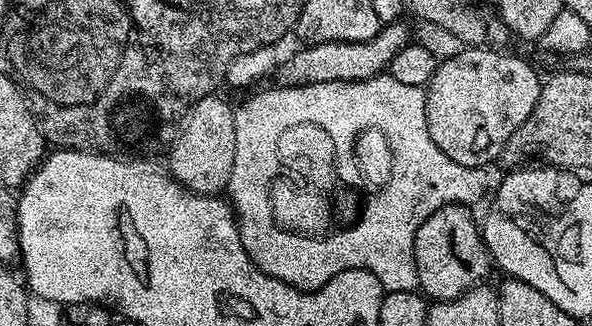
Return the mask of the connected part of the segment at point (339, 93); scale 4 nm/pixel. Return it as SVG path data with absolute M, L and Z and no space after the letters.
M381 75L381 76L379 76L379 77L371 77L371 78L370 78L370 79L366 79L366 80L365 80L365 81L335 81L335 82L334 82L334 83L314 83L314 84L313 84L313 85L298 85L298 86L295 86L295 87L288 87L288 88L284 88L284 87L275 87L275 88L276 88L276 89L268 89L268 90L266 90L266 91L265 91L265 93L264 93L264 94L260 94L260 93L256 93L256 92L253 92L253 93L252 93L252 94L251 94L251 95L248 95L248 96L252 96L252 95L253 95L253 97L248 97L248 98L246 98L246 99L245 99L245 101L244 101L244 110L242 110L242 111L241 111L241 110L239 110L239 111L236 111L236 112L234 112L234 147L235 147L235 148L236 148L236 150L235 150L235 151L234 151L234 167L233 167L233 168L232 168L232 170L231 170L231 171L230 171L230 183L229 183L229 184L228 184L228 187L227 187L227 190L226 190L226 197L227 197L227 200L228 200L228 201L229 201L229 202L230 202L230 204L231 204L231 207L232 207L232 211L233 211L233 214L234 214L234 216L235 216L235 218L236 218L236 226L237 226L237 227L238 227L238 231L239 231L239 232L240 232L240 238L241 238L241 239L242 239L242 247L246 247L246 255L250 255L250 259L251 259L251 260L252 260L252 262L254 262L254 263L255 263L255 264L256 264L256 265L257 265L257 267L258 267L258 268L259 268L259 269L261 269L261 271L262 271L262 272L263 272L263 273L265 273L265 274L266 274L266 275L270 275L270 276L271 276L271 277L273 277L273 278L274 278L274 279L282 279L282 283L286 283L286 284L287 284L287 285L289 285L289 286L290 286L290 287L294 287L294 288L295 288L295 289L300 289L300 288L301 288L301 287L303 287L303 285L304 285L304 275L306 275L306 273L310 273L310 275L308 275L308 285L312 285L312 286L314 286L314 281L312 281L312 279L314 279L314 269L306 269L306 263L314 263L314 249L312 249L312 247L314 247L314 245L312 245L312 243L314 243L314 239L302 239L302 238L301 238L301 237L298 237L298 236L295 236L295 235L290 235L290 231L280 231L280 230L279 230L279 228L278 228L278 227L277 227L277 225L276 225L276 222L275 222L275 220L274 220L274 218L273 218L273 215L272 215L272 213L270 213L270 212L269 212L269 209L268 209L268 208L267 208L267 207L266 207L266 179L271 179L271 177L272 177L272 171L273 171L273 170L274 170L274 169L275 169L275 163L277 163L277 156L275 156L275 155L274 155L274 154L276 154L276 150L275 150L275 147L276 147L276 144L277 144L277 143L278 143L278 142L279 142L279 137L280 137L280 136L281 136L281 135L282 135L282 131L285 131L285 130L287 130L287 128L288 128L288 127L289 127L289 126L292 126L292 125L293 125L293 124L294 124L294 123L297 123L297 122L306 122L306 121L309 121L309 120L310 120L310 119L311 119L311 120L312 120L312 121L313 121L313 122L319 122L319 126L320 126L320 127L322 127L322 129L323 129L323 130L324 130L324 131L326 131L326 132L327 132L327 134L329 134L329 135L330 135L330 137L331 137L331 138L333 138L333 139L334 139L334 140L335 140L335 146L336 146L336 148L337 148L337 150L338 150L338 151L340 151L340 152L341 152L341 153L342 153L342 155L347 155L347 154L349 154L349 146L350 146L350 143L351 143L351 142L353 142L353 138L354 138L354 137L355 137L355 136L356 136L356 134L357 134L357 130L363 130L363 129L377 129L377 128L384 128L384 129L385 129L385 132L386 132L386 133L388 133L388 138L389 138L389 139L391 139L391 141L392 141L392 149L396 149L396 173L392 173L392 185L388 185L388 193L384 193L384 197L380 197L380 201L376 201L376 206L374 206L374 211L373 211L373 212L372 212L372 213L373 213L373 214L374 214L374 215L377 215L377 217L382 217L382 216L383 216L383 215L386 215L386 221L380 221L380 237L366 237L366 231L364 231L364 237L356 237L356 243L358 243L358 245L372 245L372 247L374 247L374 249L380 249L380 251L374 251L374 255L378 255L378 257L374 257L374 259L372 259L372 261L380 261L380 267L378 267L378 269L375 269L375 270L374 270L374 271L378 271L378 276L377 276L377 279L379 279L379 280L380 280L380 282L381 282L381 283L382 283L382 287L383 287L383 288L384 288L384 292L385 292L385 293L393 293L393 292L394 292L394 291L413 291L413 290L415 290L415 289L416 289L416 288L417 288L417 284L416 284L416 264L415 264L415 263L414 263L414 235L415 235L415 234L416 234L416 232L417 232L417 231L418 231L418 227L422 227L422 223L423 223L423 222L424 222L424 221L425 221L425 220L426 220L426 219L430 219L430 215L434 215L434 211L438 211L438 210L439 210L439 209L441 209L441 208L442 208L442 207L443 207L443 206L444 206L444 205L467 205L467 206L469 206L469 207L472 207L472 206L475 206L475 204L474 204L474 203L475 203L475 201L480 201L480 200L482 200L482 199L483 199L483 197L484 197L484 192L486 192L486 193L485 193L485 197L486 197L486 194L487 194L487 193L488 193L488 192L489 192L489 189L488 189L488 172L489 172L489 170L488 170L488 169L487 169L487 168L484 168L484 167L462 167L462 163L454 163L454 159L450 159L450 155L446 155L446 154L445 154L445 153L444 153L444 152L443 152L443 151L441 151L441 150L440 150L440 148L439 148L439 147L438 147L438 143L434 143L434 139L430 139L430 131L429 131L429 130L428 130L428 128L427 128L427 127L426 127L426 95L425 95L425 94L424 94L424 89L423 89L423 88L421 88L421 87L410 87L410 86L409 86L409 85L407 85L407 84L406 84L406 83L398 83L398 79L394 79L394 78L393 78L393 77L389 77L389 76L387 76L387 75Z

